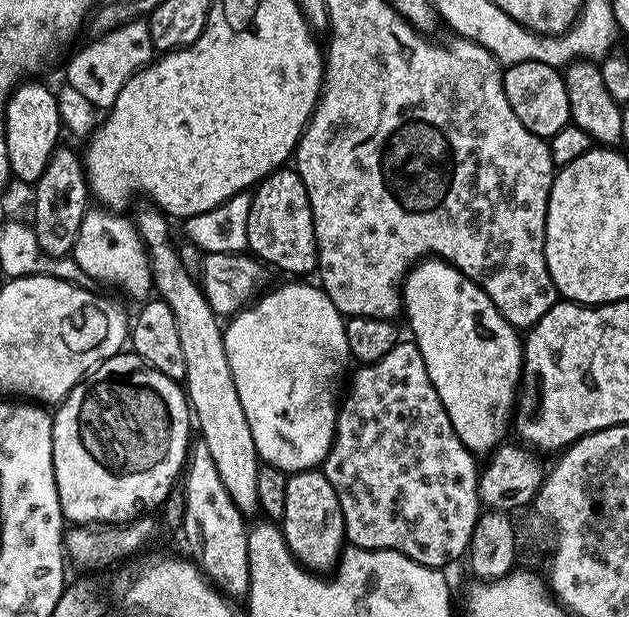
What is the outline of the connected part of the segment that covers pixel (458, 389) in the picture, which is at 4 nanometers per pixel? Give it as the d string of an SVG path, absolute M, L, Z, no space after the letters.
M433 256L422 259L407 274L402 305L414 333L412 340L424 356L428 380L436 388L456 436L471 454L489 455L505 439L506 430L508 434L520 393L524 342L519 331L471 278Z

